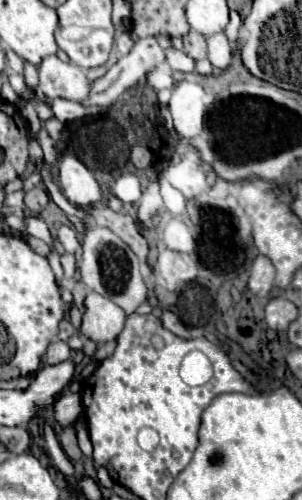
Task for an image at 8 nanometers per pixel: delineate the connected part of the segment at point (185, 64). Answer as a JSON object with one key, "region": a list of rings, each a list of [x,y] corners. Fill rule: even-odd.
{"region":[[[170,48],[166,52],[168,52],[168,62],[170,62],[170,66],[174,66],[174,70],[182,70],[182,72],[192,72],[194,70],[194,62],[184,52],[178,54],[176,48]]]}

